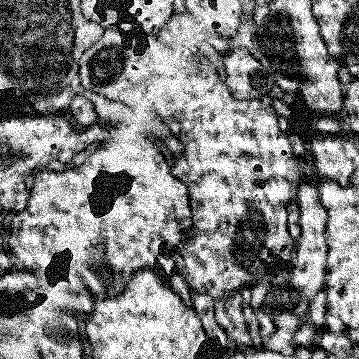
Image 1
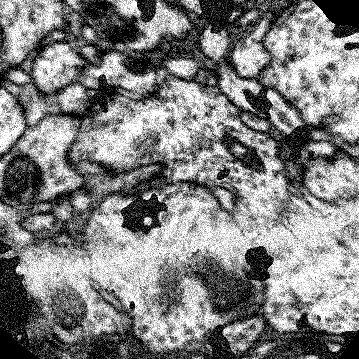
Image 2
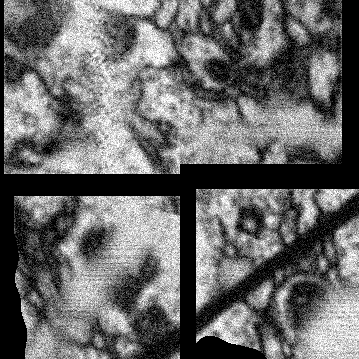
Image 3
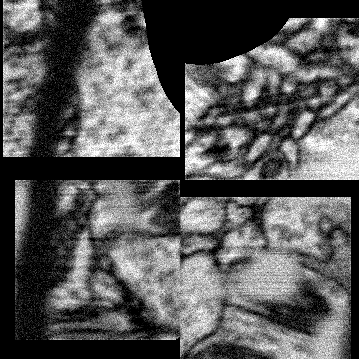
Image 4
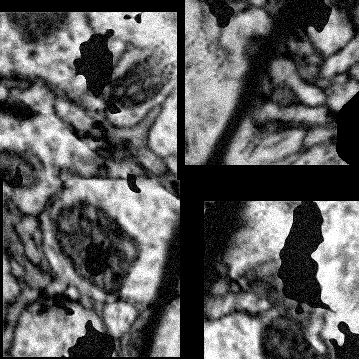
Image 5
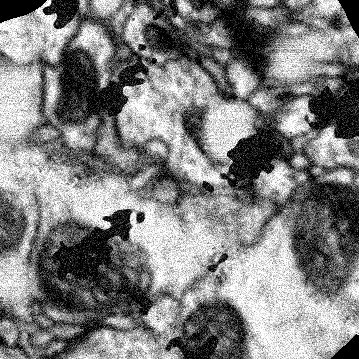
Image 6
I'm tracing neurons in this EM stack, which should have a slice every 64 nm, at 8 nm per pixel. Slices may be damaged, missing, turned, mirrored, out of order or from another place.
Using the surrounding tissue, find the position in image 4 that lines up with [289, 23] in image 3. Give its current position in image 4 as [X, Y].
[225, 113]

